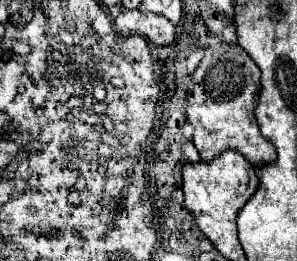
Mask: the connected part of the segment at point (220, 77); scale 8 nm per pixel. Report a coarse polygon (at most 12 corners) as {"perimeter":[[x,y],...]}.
{"perimeter":[[238,44],[204,50],[186,96],[202,160],[276,150],[254,118],[260,70]]}

